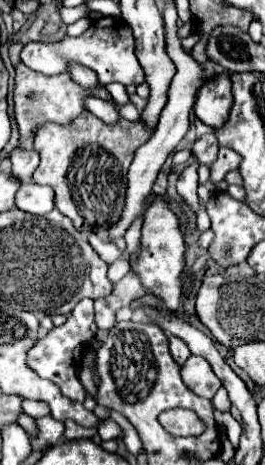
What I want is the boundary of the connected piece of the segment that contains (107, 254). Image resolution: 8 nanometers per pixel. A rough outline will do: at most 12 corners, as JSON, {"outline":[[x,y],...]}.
{"outline":[[95,232],[89,234],[89,244],[107,264],[127,256],[115,244],[103,242]]}

